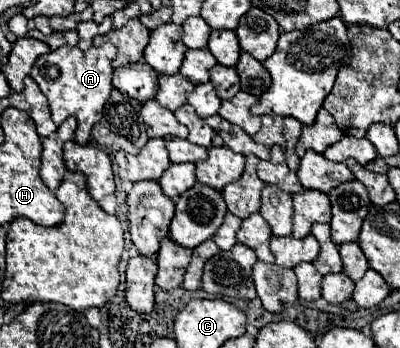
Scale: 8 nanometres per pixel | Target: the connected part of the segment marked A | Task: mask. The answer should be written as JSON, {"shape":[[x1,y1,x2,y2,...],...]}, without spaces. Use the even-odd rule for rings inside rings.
{"shape":[[102,44,100,48,90,48,88,52,82,52,78,46,62,46,44,56,38,56,32,66,30,76,48,98,54,124,60,126,68,116,74,116,78,120,78,128,74,132,74,140,78,144,86,144,90,140,92,126,102,118,104,104,110,100,114,58,116,48,112,44]]}

